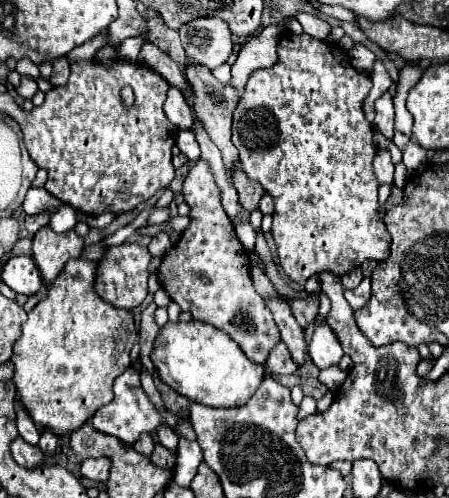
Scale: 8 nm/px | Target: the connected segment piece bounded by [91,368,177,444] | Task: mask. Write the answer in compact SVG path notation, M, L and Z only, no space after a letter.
M129 368L129 370L125 370L121 376L117 376L117 380L115 380L115 384L113 384L113 390L115 390L113 402L107 404L107 406L101 406L101 408L97 410L97 414L91 418L93 428L97 428L97 430L101 430L101 432L107 432L107 434L111 434L111 436L117 436L117 438L123 440L125 444L135 444L137 438L139 438L143 432L153 432L153 430L157 430L157 426L159 426L163 420L165 420L169 426L175 426L175 424L177 424L177 416L175 416L175 414L167 412L165 416L161 416L161 414L153 408L151 400L147 398L147 394L145 394L143 388L141 388L139 372L137 372L135 368Z

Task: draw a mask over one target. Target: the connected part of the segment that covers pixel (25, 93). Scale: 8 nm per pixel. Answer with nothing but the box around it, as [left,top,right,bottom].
[17,76,37,98]

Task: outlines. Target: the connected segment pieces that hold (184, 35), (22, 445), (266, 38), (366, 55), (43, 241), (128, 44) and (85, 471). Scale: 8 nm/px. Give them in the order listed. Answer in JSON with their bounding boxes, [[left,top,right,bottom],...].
[[179,18,233,70],[11,436,55,470],[231,24,283,94],[349,44,375,74],[33,226,83,284],[117,36,143,62],[81,458,111,482]]

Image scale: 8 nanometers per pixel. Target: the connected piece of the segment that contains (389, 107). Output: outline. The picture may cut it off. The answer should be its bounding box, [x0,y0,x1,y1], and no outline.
[373,92,395,138]

